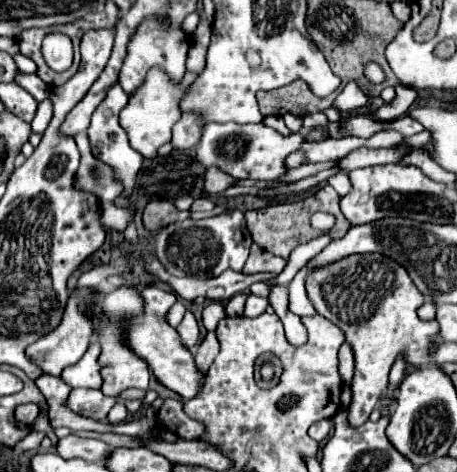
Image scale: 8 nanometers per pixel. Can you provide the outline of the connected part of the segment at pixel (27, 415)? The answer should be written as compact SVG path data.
M26 403L26 405L20 405L16 409L16 421L24 423L24 425L32 425L38 417L38 407L34 403Z

